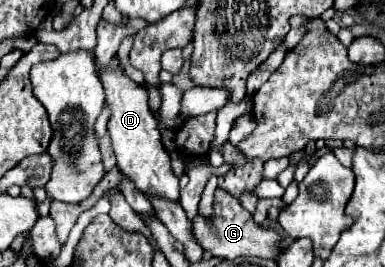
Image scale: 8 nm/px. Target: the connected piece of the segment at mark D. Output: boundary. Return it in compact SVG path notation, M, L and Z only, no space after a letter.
M114 55L110 63L98 67L96 71L106 89L106 107L110 109L108 133L112 139L112 149L120 171L124 171L124 175L128 175L142 193L178 201L180 199L178 177L174 177L170 169L170 155L164 151L158 121L148 105L148 91L126 75L118 55Z

